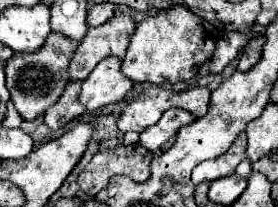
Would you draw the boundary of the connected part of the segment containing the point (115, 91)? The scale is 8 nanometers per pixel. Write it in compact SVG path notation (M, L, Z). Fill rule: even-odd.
M109 56L101 60L83 82L79 100L87 110L93 112L105 104L119 102L133 88L133 80L121 72L121 64L119 58Z

